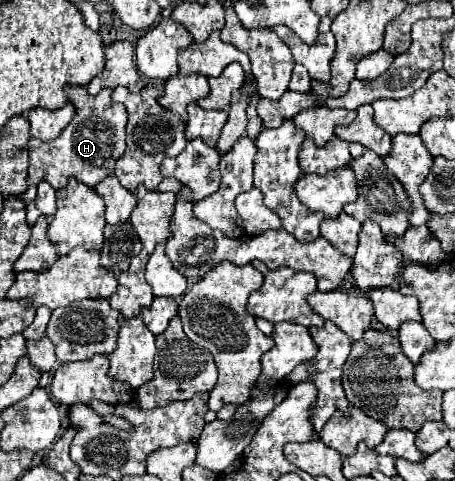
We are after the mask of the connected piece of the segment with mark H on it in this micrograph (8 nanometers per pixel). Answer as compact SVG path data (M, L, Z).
M68 86L68 100L76 108L76 116L72 122L62 130L62 134L52 142L40 142L30 140L28 152L30 152L30 166L28 166L28 188L26 194L20 194L22 202L32 202L36 196L36 186L40 180L46 180L52 184L52 188L64 188L68 178L74 176L80 182L94 186L106 176L114 174L114 164L126 150L124 142L124 128L128 122L128 114L122 104L116 104L110 100L112 90L104 88L100 94L92 96L88 94L86 86Z

